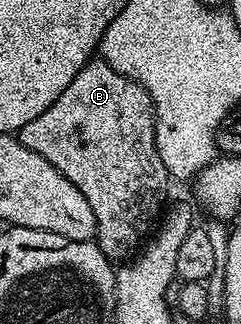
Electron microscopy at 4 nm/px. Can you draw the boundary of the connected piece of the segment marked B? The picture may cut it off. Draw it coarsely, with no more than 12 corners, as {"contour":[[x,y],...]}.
{"contour":[[90,61],[19,132],[128,260],[169,175],[153,102]]}

